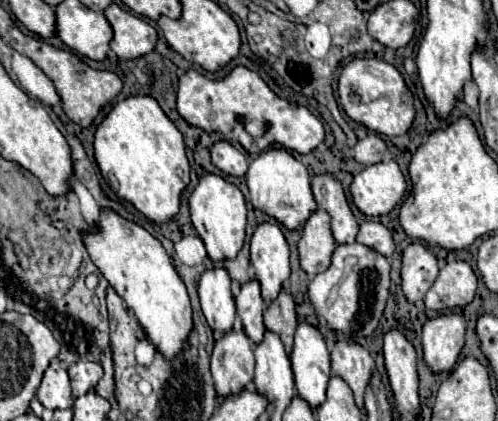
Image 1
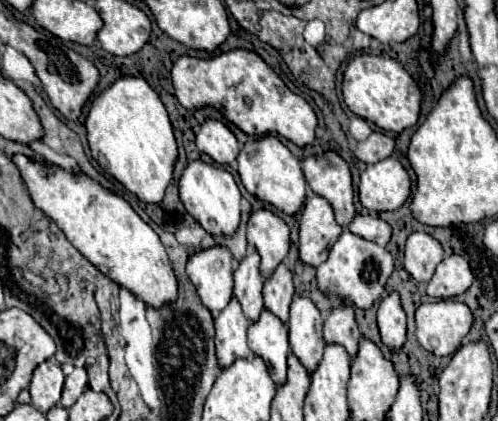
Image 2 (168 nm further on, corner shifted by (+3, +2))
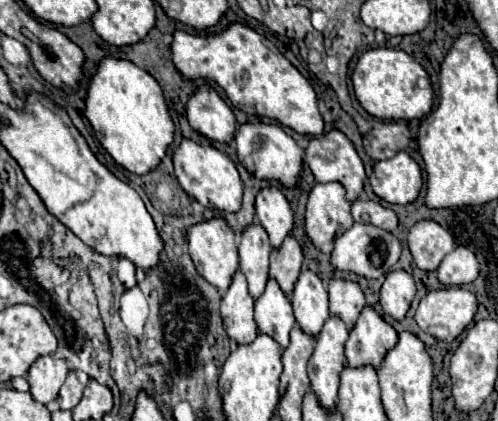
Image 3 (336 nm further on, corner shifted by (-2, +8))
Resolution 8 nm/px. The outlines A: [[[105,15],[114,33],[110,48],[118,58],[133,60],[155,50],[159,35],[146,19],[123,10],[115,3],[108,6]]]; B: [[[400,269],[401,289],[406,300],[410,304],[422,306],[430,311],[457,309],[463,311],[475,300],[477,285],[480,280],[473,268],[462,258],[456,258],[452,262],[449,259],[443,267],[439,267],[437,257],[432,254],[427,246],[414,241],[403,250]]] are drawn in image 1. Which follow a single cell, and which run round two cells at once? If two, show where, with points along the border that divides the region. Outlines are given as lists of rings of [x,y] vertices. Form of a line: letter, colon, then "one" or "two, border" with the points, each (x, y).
A: one
B: two, border (440, 268), (435, 280), (423, 295), (421, 304)

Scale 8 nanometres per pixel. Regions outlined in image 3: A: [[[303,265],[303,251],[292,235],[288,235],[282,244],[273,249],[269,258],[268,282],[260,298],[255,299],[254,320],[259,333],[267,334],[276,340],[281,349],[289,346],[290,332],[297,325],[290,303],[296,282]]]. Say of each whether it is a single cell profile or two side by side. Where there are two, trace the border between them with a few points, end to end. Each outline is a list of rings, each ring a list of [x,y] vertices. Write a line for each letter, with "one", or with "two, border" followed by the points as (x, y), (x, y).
A: two, border (269, 279), (272, 279), (289, 299)

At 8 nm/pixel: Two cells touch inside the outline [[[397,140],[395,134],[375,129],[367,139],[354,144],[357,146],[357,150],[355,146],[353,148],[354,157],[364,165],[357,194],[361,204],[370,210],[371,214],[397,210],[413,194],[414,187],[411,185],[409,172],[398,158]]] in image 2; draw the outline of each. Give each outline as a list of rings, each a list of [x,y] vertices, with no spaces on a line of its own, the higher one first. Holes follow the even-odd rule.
[[[375,129],[367,139],[355,142],[354,157],[364,166],[376,164],[385,158],[397,154],[397,136]]]
[[[398,154],[364,166],[360,176],[357,194],[371,214],[397,210],[413,194],[409,172],[399,161]]]

